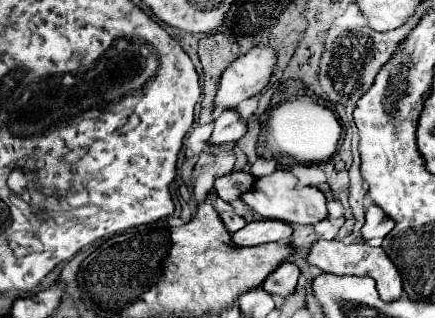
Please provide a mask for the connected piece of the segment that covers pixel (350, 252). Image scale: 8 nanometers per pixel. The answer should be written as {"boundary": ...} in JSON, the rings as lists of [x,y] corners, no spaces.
{"boundary":[[[322,240],[322,242],[314,242],[308,250],[308,264],[318,266],[324,272],[330,274],[338,274],[338,276],[370,276],[376,280],[376,288],[382,300],[396,300],[404,294],[402,288],[402,278],[398,268],[394,266],[394,262],[388,258],[388,254],[384,252],[382,246],[374,248],[368,242],[354,242],[354,244],[344,244],[340,240]]]}

